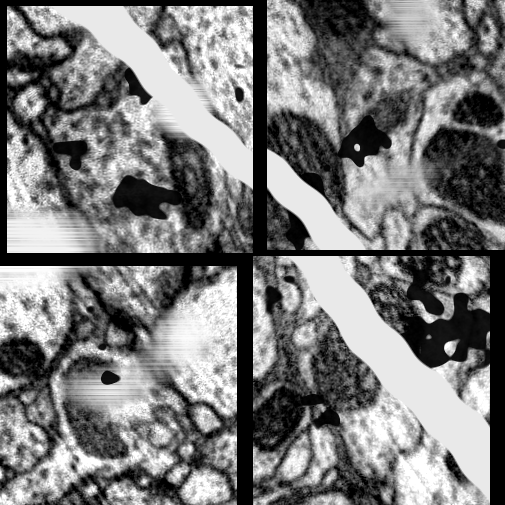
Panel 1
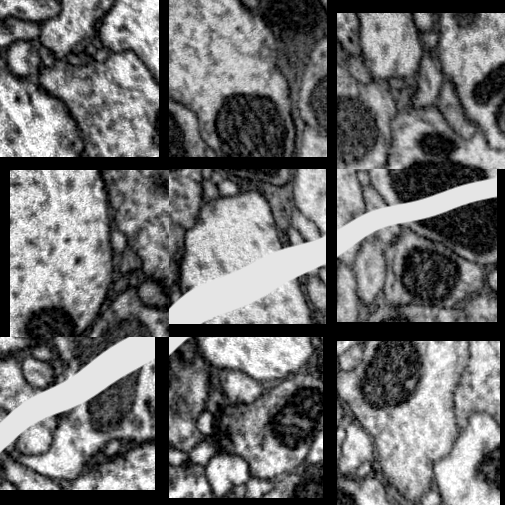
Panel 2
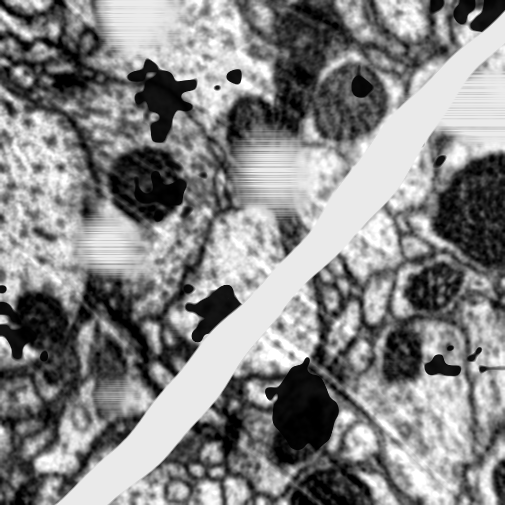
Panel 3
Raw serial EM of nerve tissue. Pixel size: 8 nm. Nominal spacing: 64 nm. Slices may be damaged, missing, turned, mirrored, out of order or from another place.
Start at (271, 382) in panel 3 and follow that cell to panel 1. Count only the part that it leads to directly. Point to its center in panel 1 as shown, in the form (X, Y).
(206, 421)

